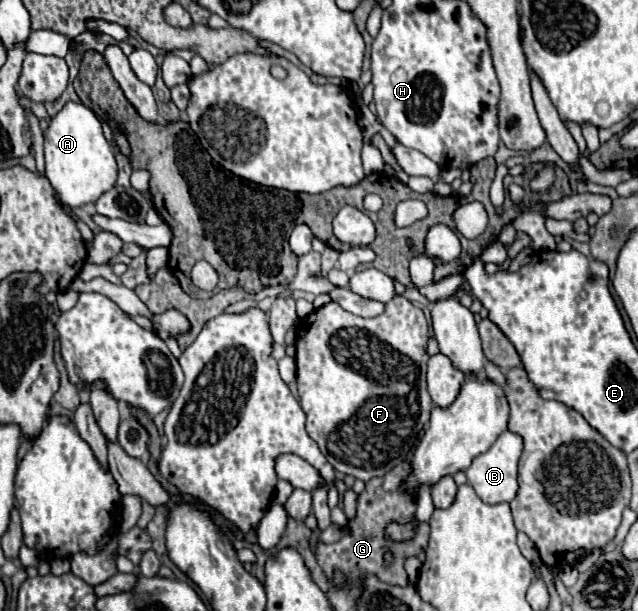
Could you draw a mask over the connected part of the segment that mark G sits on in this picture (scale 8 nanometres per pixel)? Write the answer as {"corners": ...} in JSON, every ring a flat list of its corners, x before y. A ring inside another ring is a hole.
{"corners":[[398,464,396,468,392,468,392,472,380,476,380,478,368,480,364,492,358,496,356,520,348,522,346,534,342,536,342,540,338,540,334,544,318,544,316,558,328,578,332,576,334,570,342,570,352,578,358,578,364,572,372,572,388,584,398,584,398,586,408,584,408,576,406,576,402,564,404,564,406,556,418,556,418,552,422,548,426,548,428,534,430,534,428,524,418,524,416,536,412,540,408,540,408,544,392,544,394,560,392,560,392,564,384,564,384,548,388,548,388,540,384,540,384,528,392,520,396,520,396,524,408,524,408,520,414,520,414,510,416,510,414,498,410,494,402,494,398,490,400,482,406,478,408,472,410,472,408,464]]}

